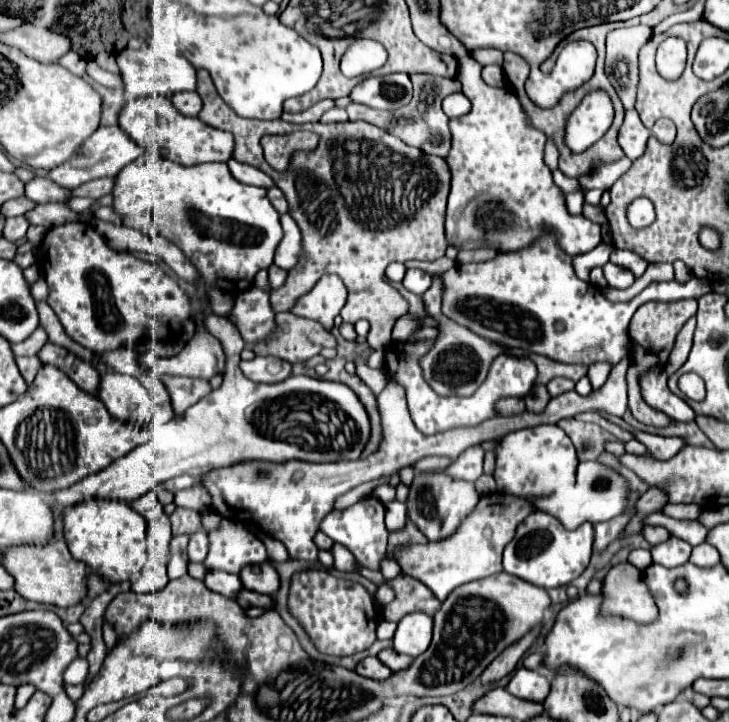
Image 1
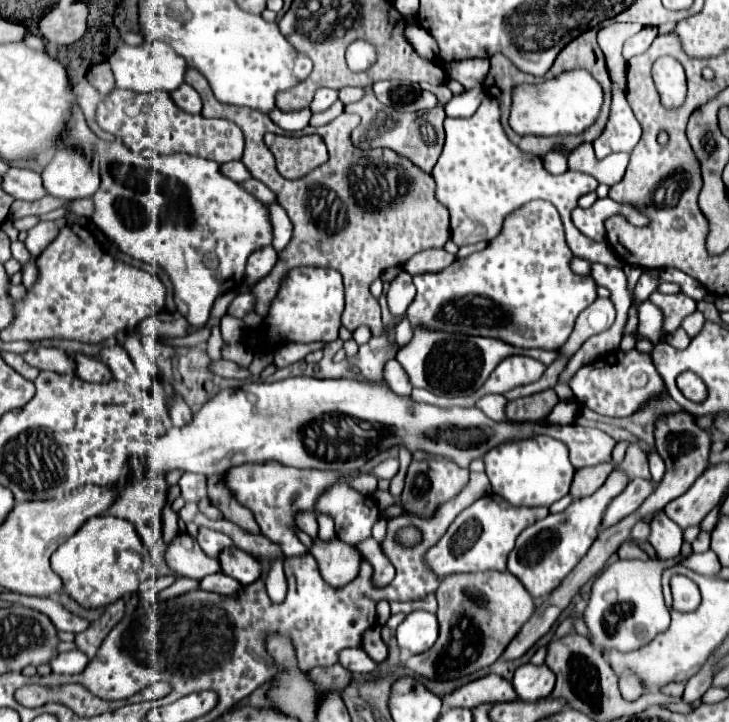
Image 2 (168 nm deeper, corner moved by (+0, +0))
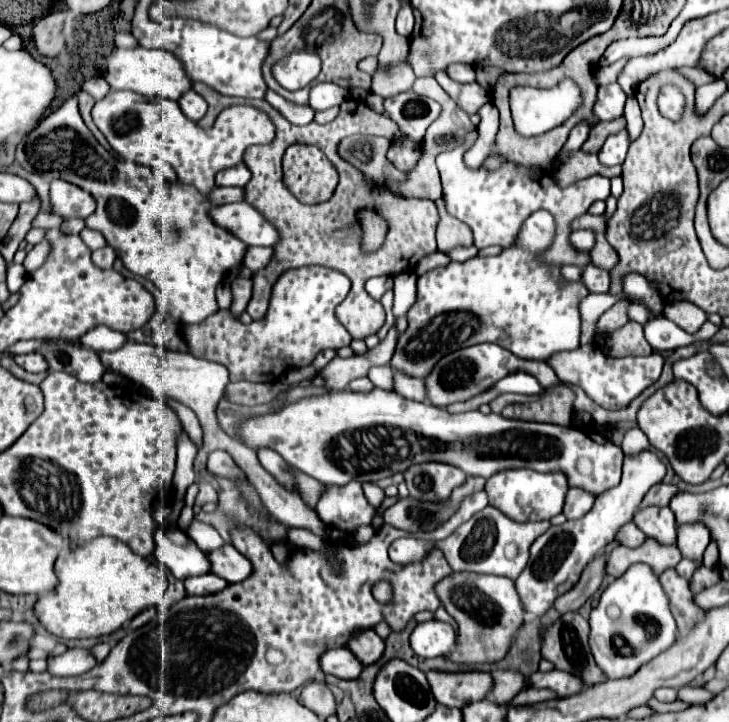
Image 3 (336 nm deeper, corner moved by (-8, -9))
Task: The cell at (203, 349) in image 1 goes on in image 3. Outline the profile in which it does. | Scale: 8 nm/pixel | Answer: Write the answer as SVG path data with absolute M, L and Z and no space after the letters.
M75 96L69 98L57 112L51 112L47 120L43 120L39 128L35 128L35 132L27 134L17 144L15 158L27 172L45 172L51 178L67 180L93 194L93 198L97 200L97 210L85 220L87 226L99 230L105 236L107 244L113 246L127 270L131 270L135 276L149 278L161 290L169 292L169 314L175 322L201 324L219 310L215 290L225 278L225 272L231 272L243 264L249 246L211 220L211 210L215 208L215 204L209 200L207 194L201 194L191 184L165 182L163 178L157 180L153 178L151 168L115 158L95 140L95 136L85 126Z

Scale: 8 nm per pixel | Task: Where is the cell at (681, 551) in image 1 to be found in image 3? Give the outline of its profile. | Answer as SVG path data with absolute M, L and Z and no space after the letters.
M669 506L645 508L643 512L635 514L633 522L647 534L647 538L653 538L663 546L677 542L677 522Z

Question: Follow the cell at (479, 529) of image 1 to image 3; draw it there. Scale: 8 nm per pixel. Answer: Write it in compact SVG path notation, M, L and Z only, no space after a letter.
M495 506L479 510L471 520L461 524L447 540L441 542L441 550L453 572L495 574L515 580L529 560L529 548L537 536L547 532L549 522L515 522L507 518Z

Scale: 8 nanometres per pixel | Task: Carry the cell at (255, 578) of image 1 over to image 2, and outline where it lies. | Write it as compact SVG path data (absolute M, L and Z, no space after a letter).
M225 547L219 553L219 565L221 565L221 573L237 579L241 585L249 585L263 575L261 563L239 547Z

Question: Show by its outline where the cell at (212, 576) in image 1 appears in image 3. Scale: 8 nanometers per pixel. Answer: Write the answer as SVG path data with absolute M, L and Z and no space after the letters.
M161 526L155 532L155 556L177 580L205 576L211 572L207 554L199 552L197 544L177 526Z

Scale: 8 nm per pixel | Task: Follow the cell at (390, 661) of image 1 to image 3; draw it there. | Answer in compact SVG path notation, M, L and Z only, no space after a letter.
M365 630L365 632L357 632L353 634L353 638L349 640L349 650L367 666L367 664L375 664L383 652L385 652L385 642L383 638L377 636L375 630Z

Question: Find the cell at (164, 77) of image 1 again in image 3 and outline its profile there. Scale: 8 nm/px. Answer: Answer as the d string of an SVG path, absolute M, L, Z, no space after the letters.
M115 48L107 60L105 78L113 90L131 90L147 98L169 98L179 100L183 92L191 90L191 80L185 74L185 68L179 58L167 50L147 50L147 48Z

